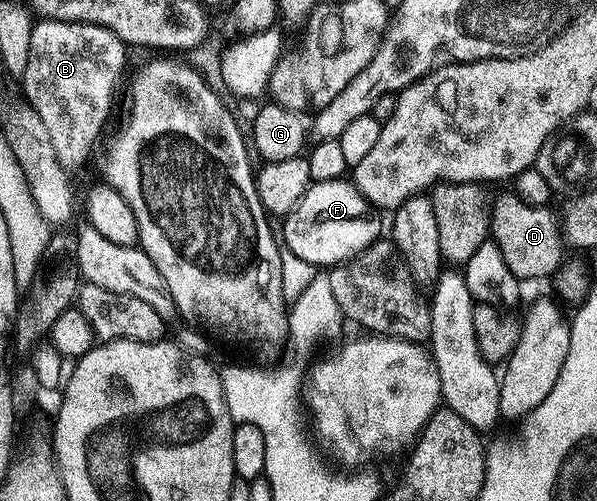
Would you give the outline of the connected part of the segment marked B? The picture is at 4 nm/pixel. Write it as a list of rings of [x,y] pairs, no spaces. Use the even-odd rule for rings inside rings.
[[[42,19],[34,23],[31,58],[23,77],[23,96],[51,134],[59,162],[74,170],[88,158],[93,143],[109,120],[113,95],[125,68],[127,46],[111,30],[98,24]]]

